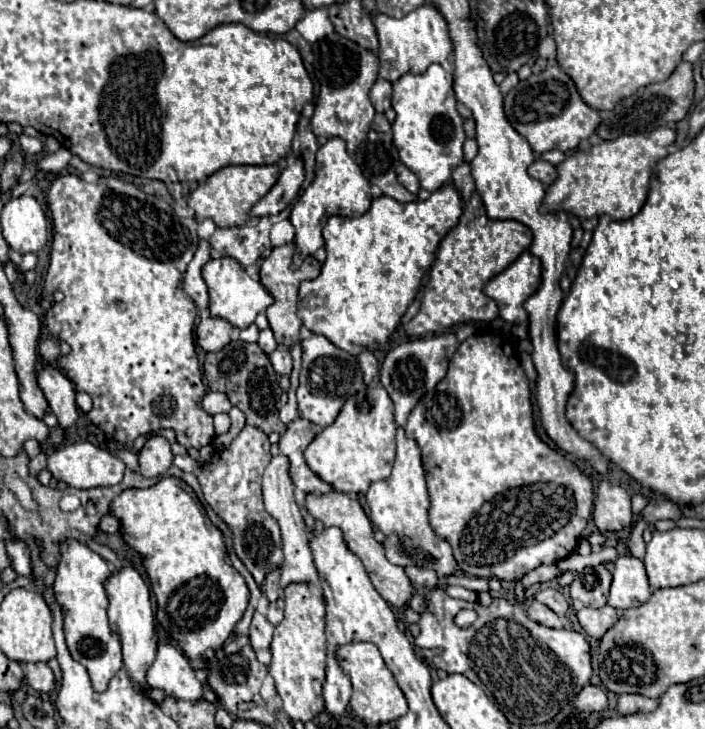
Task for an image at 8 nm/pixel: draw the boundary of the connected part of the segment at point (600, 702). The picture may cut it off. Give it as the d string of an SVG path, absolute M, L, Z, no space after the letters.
M586 685L574 699L574 707L578 711L604 711L606 705L608 705L606 693L602 687L596 685Z

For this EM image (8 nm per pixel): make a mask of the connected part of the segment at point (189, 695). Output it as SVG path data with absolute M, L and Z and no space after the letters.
M158 643L156 659L146 671L146 681L152 689L162 689L168 697L198 701L202 683L194 677L186 655L170 643Z

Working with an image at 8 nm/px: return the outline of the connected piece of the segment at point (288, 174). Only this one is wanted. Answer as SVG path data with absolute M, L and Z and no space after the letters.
M288 157L288 167L280 173L278 183L266 193L264 199L260 199L252 209L250 217L266 217L270 213L280 213L296 195L304 181L304 169L302 159Z

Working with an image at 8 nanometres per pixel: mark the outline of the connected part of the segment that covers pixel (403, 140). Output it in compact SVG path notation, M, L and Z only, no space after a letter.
M430 65L424 75L404 75L400 81L394 83L394 95L392 95L392 107L396 111L396 121L392 125L392 135L394 135L394 145L398 149L400 161L418 177L422 189L426 191L436 191L442 185L450 183L452 169L462 163L462 143L466 139L462 123L464 119L456 111L456 97L452 89L452 75L444 71L442 65Z

